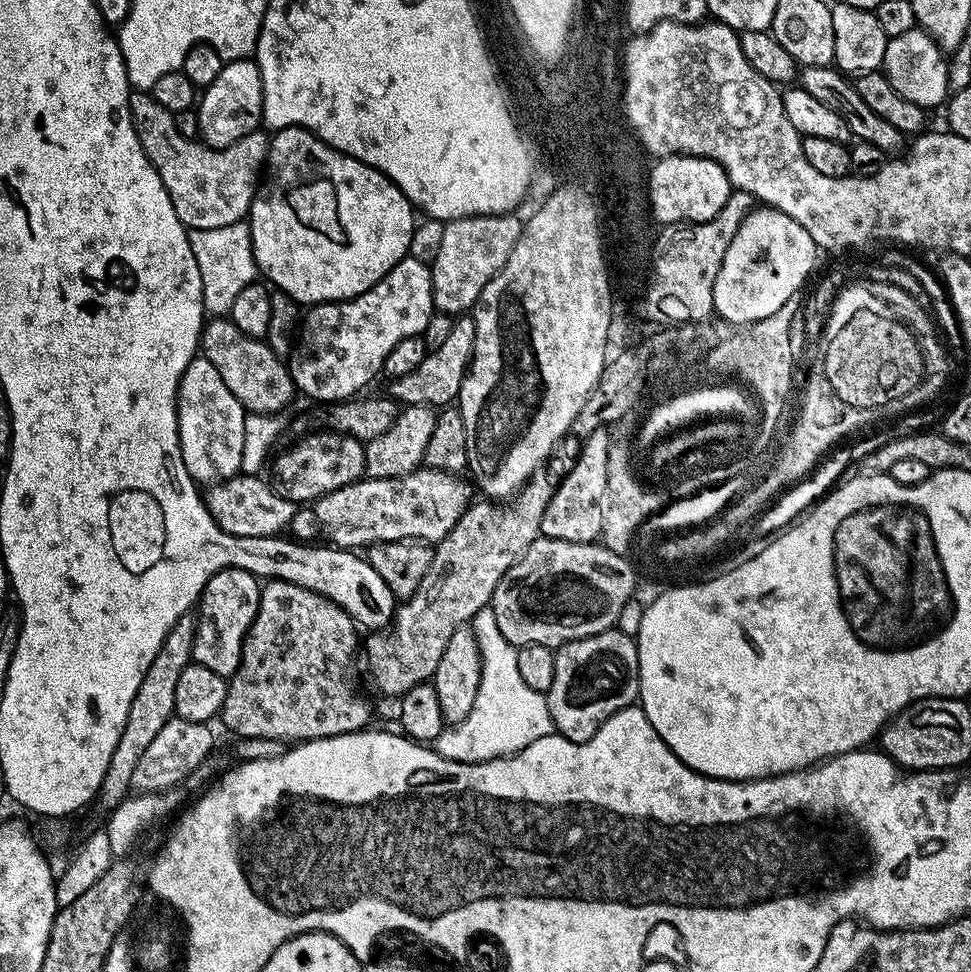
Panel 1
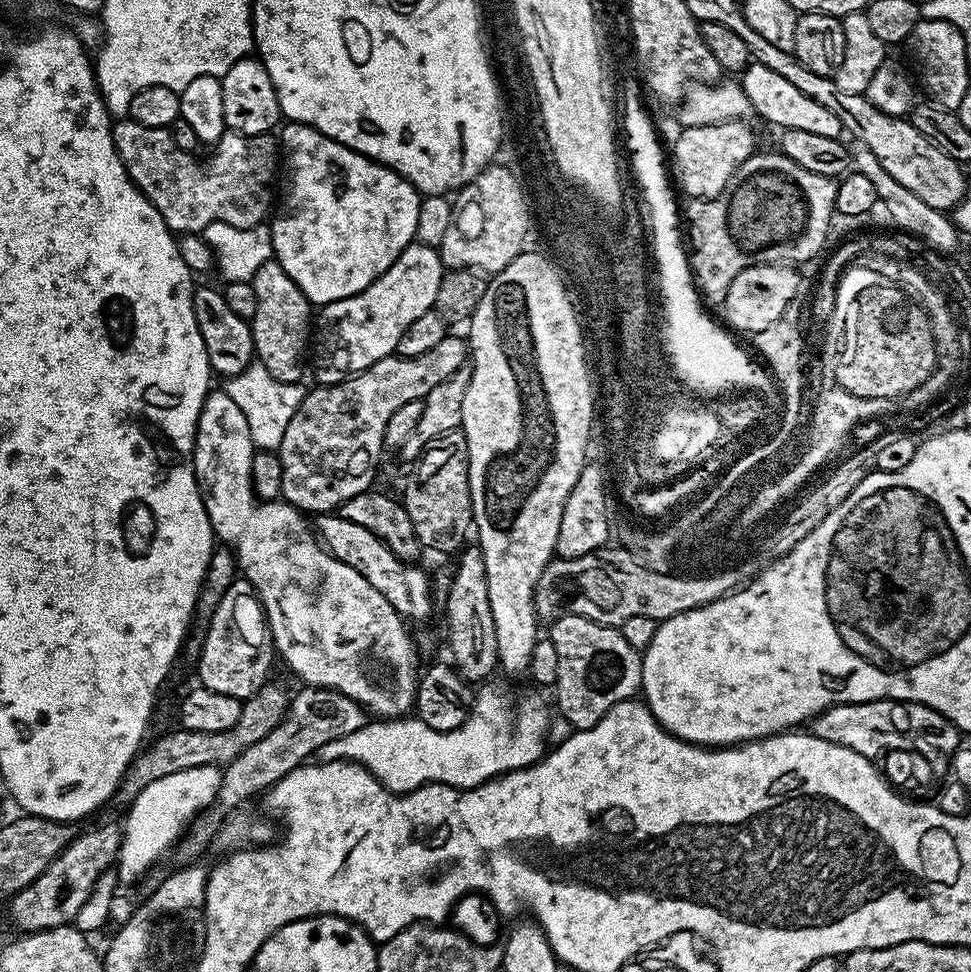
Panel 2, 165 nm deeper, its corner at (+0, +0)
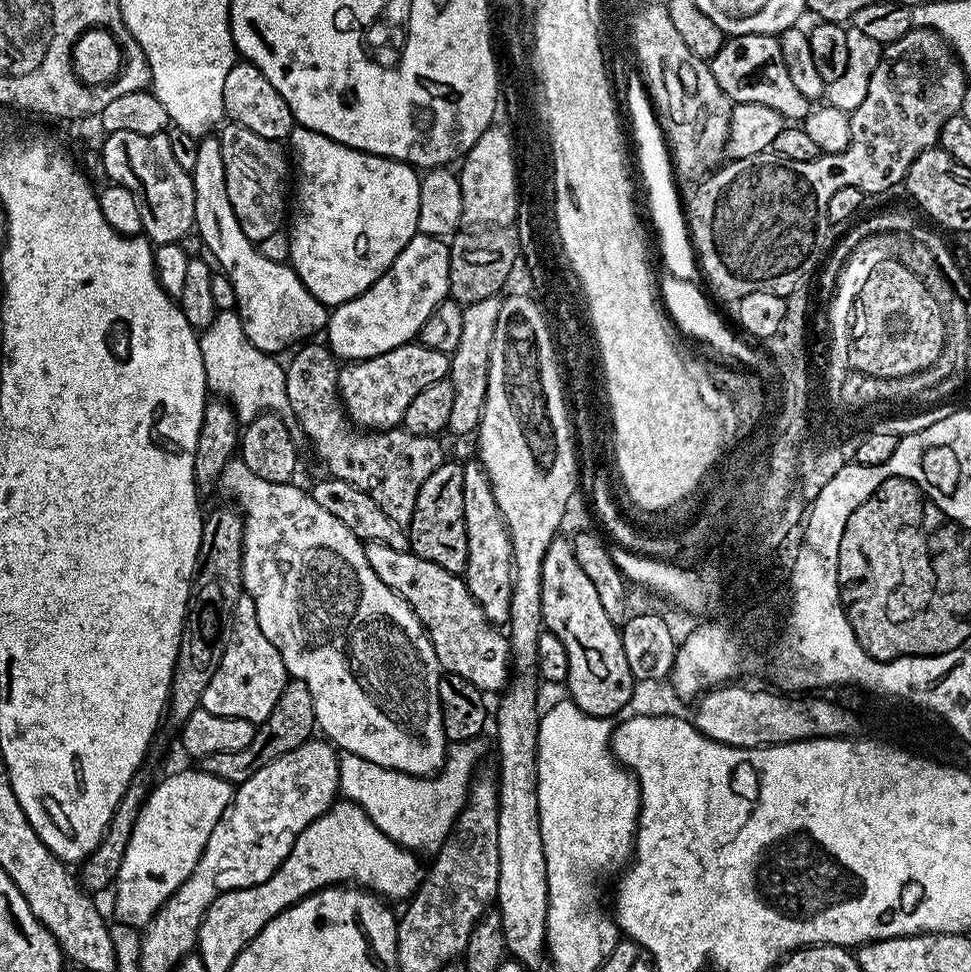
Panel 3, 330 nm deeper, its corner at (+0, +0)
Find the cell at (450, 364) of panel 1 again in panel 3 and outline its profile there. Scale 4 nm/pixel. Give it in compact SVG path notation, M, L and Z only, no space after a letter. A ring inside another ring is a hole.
M419 342L403 344L394 350L386 350L386 354L378 354L369 360L348 362L340 368L336 389L340 392L340 402L348 419L358 428L365 430L383 430L397 427L406 414L406 406L414 402L415 396L426 386L445 379L450 372L449 353L442 350L430 350L430 346Z

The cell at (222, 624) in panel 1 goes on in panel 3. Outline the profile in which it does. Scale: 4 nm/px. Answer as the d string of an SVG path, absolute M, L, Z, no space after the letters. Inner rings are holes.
M241 594L234 606L222 662L218 670L214 670L214 678L210 678L210 686L206 686L202 694L200 707L210 710L210 714L246 718L246 722L257 725L270 718L289 679L282 654L278 654L274 642L270 642L270 638L262 634L262 626L258 626L258 610L254 610L254 598Z

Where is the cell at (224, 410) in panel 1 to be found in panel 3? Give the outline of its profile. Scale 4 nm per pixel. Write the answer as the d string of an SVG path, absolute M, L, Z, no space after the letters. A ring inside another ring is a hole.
M239 458L229 460L218 481L218 488L236 499L235 507L244 518L243 591L250 598L254 598L254 610L258 610L258 626L262 626L262 634L266 634L266 638L274 642L278 654L282 654L282 662L286 666L289 677L306 682L306 690L310 690L310 698L314 698L316 727L341 753L358 754L358 758L366 758L366 762L374 762L378 766L393 768L411 776L433 775L443 768L446 755L446 741L438 698L438 682L442 669L434 654L434 646L425 636L424 628L412 607L394 590L390 590L390 586L386 586L386 582L382 582L382 578L378 578L374 570L370 570L370 562L366 562L362 541L346 526L342 526L342 522L334 518L334 514L322 510L322 506L318 506L318 502L314 502L312 495L305 489L303 492L294 485L295 483L292 482L275 484L266 478L256 476L250 470L250 466L246 466L246 462Z

